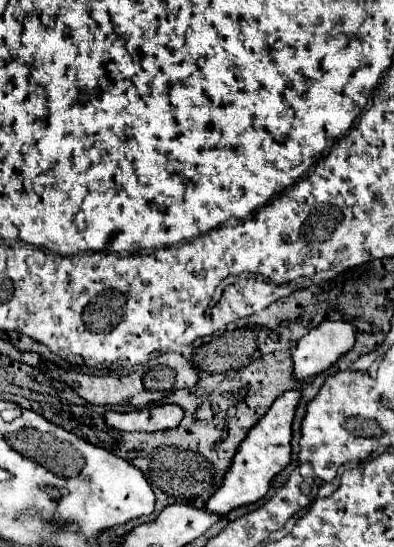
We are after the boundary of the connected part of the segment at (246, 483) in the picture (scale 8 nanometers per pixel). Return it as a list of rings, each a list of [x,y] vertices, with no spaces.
[[[289,390],[289,392],[281,394],[275,400],[275,404],[269,408],[269,412],[259,420],[259,424],[255,424],[251,428],[251,432],[247,434],[243,444],[239,444],[239,452],[233,456],[227,476],[223,476],[223,484],[219,484],[219,488],[215,490],[211,500],[207,500],[205,508],[209,512],[225,516],[233,508],[243,506],[243,504],[253,504],[267,494],[273,476],[277,472],[281,472],[291,460],[291,444],[289,444],[291,442],[291,424],[293,424],[293,414],[295,414],[299,398],[301,398],[301,394],[297,390]]]

